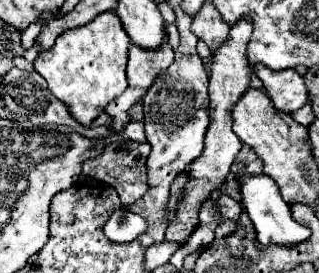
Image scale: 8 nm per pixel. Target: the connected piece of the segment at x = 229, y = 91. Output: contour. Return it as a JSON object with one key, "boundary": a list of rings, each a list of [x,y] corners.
{"boundary":[[[240,21],[240,25],[230,29],[230,41],[226,41],[218,49],[218,53],[212,57],[210,89],[208,89],[208,93],[210,93],[210,109],[208,109],[210,111],[210,125],[208,125],[208,133],[206,133],[206,139],[204,139],[204,151],[188,167],[190,181],[184,187],[184,193],[182,193],[182,199],[180,199],[174,221],[166,229],[166,241],[178,243],[178,245],[186,243],[186,239],[198,227],[198,213],[200,213],[202,203],[206,199],[210,199],[212,191],[216,191],[224,185],[224,181],[230,175],[230,165],[234,163],[234,159],[236,159],[236,155],[242,147],[240,139],[232,131],[232,115],[230,113],[248,89],[252,67],[250,67],[248,57],[246,57],[246,45],[248,45],[250,35],[252,35],[252,25],[248,25],[248,21]]]}

